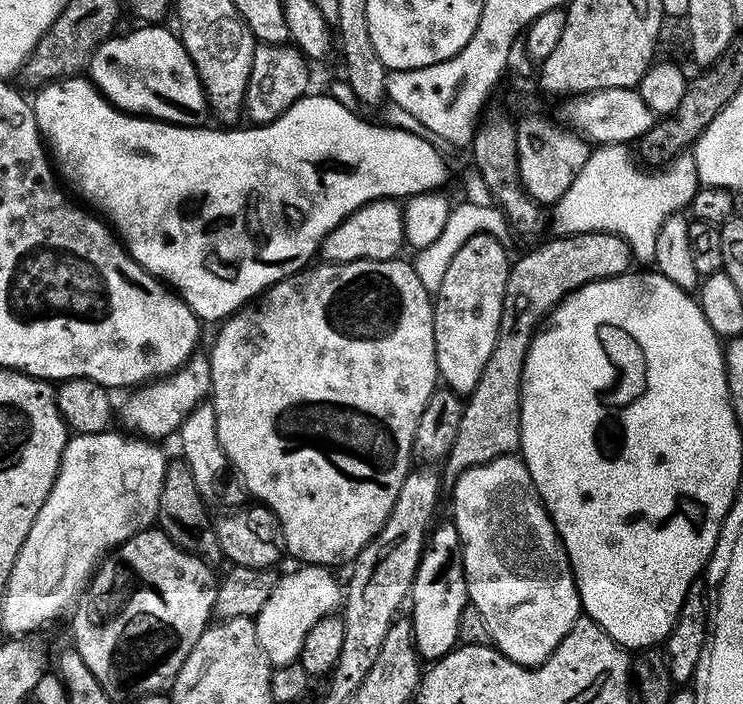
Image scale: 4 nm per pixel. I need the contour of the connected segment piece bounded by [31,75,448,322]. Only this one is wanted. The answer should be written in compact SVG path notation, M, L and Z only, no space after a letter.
M79 75L53 80L52 83L45 84L39 89L35 96L31 101L32 113L36 115L36 125L59 175L65 181L68 179L89 200L87 203L101 217L106 218L115 235L128 249L128 255L135 258L157 280L175 289L180 299L190 306L193 314L204 322L223 321L232 313L239 312L245 304L255 300L261 292L271 288L279 280L285 280L287 276L309 267L313 263L312 255L315 257L319 253L320 243L324 241L324 237L330 234L330 230L340 225L351 212L358 211L362 205L369 204L371 200L407 198L423 192L434 192L443 189L445 187L443 184L448 180L448 164L443 160L445 157L426 138L408 133L406 130L387 127L380 122L371 124L370 121L355 116L351 107L336 101L329 94L304 96L298 102L294 102L294 106L290 106L286 114L282 114L269 124L247 126L248 128L232 126L227 130L220 126L208 128L209 126L166 124L162 120L122 112L98 91L91 79L81 78Z

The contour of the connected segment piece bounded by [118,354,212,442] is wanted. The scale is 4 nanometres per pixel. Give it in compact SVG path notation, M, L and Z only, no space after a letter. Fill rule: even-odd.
M193 354L184 363L184 366L171 372L159 380L133 387L127 393L124 405L119 405L118 420L125 424L129 433L137 437L153 442L163 441L163 436L179 433L180 424L184 417L209 395L212 387L212 375L210 374L210 362L208 356Z

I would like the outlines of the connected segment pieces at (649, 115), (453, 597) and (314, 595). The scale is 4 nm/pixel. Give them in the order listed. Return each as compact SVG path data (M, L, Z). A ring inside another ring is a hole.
M607 88L583 96L573 96L563 101L563 123L572 131L580 133L585 140L596 146L622 144L639 141L656 125L657 116L642 102L636 88Z
M452 522L439 524L429 531L428 543L414 574L410 593L412 633L416 650L424 662L440 660L447 652L457 647L461 639L460 623L464 620L464 611L469 611L470 608L466 570L463 568L462 542L459 540L458 530Z
M300 566L297 572L288 572L277 579L266 606L256 615L258 642L269 664L281 668L299 661L302 641L310 634L310 626L333 615L342 604L342 584L328 566Z

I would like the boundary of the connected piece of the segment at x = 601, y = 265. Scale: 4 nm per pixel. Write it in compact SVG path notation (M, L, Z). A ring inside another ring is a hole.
M579 232L573 236L553 235L551 239L538 245L533 252L511 261L502 298L498 338L482 369L482 378L478 378L478 386L466 397L462 422L458 422L458 434L454 434L454 446L442 464L445 481L453 482L464 471L499 456L520 452L522 370L532 337L568 293L595 280L623 276L634 264L630 246L618 234Z

